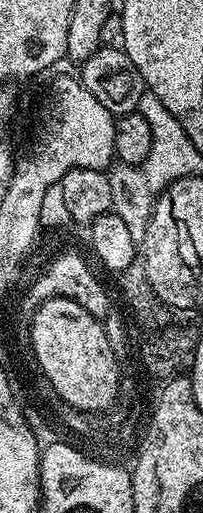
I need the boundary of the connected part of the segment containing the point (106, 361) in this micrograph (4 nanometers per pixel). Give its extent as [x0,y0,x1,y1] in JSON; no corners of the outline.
[28,299,119,412]

